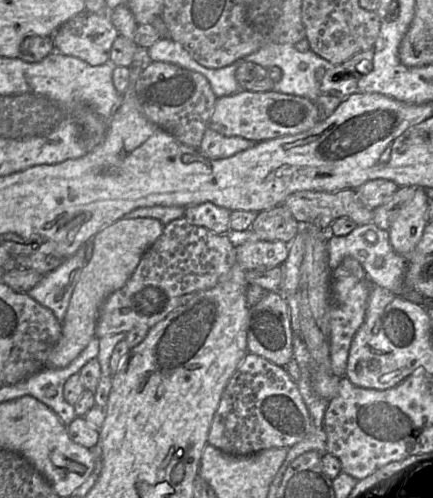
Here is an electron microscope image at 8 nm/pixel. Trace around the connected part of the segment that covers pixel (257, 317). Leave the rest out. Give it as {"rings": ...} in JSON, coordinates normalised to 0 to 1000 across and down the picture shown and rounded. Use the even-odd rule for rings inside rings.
{"rings":[[[619,584],[591,612],[575,616],[570,699],[642,735],[661,735],[677,719],[677,671],[658,594],[644,584]]]}

